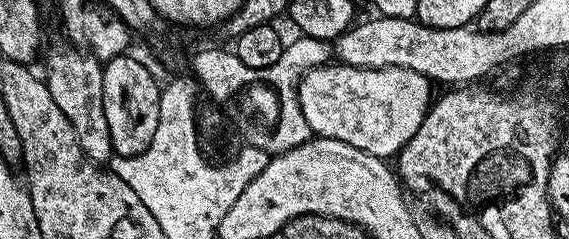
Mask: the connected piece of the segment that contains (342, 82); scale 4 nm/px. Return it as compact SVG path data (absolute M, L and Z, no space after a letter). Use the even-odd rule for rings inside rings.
M343 63L311 66L298 85L300 111L315 136L339 139L385 159L397 156L424 122L434 102L433 82L406 68L356 68Z

